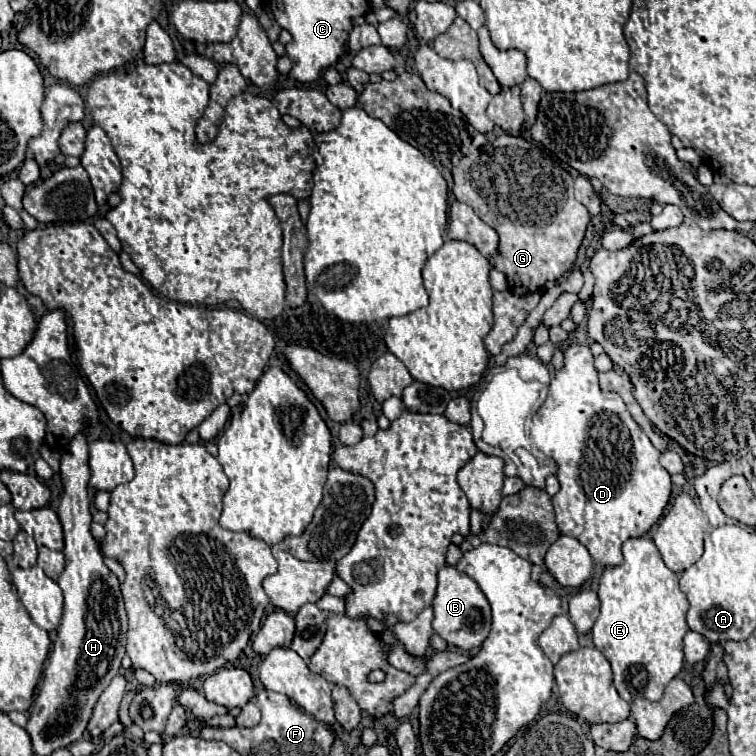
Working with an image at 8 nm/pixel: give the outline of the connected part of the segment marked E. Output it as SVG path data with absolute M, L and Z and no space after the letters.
M629 538L623 542L623 556L625 562L621 566L609 566L601 574L601 612L591 628L591 636L595 648L613 668L613 680L619 696L627 702L633 700L625 682L627 668L643 666L649 674L643 698L657 702L663 696L665 686L683 668L683 636L689 630L685 622L689 602L679 590L677 574L665 566L651 538Z

